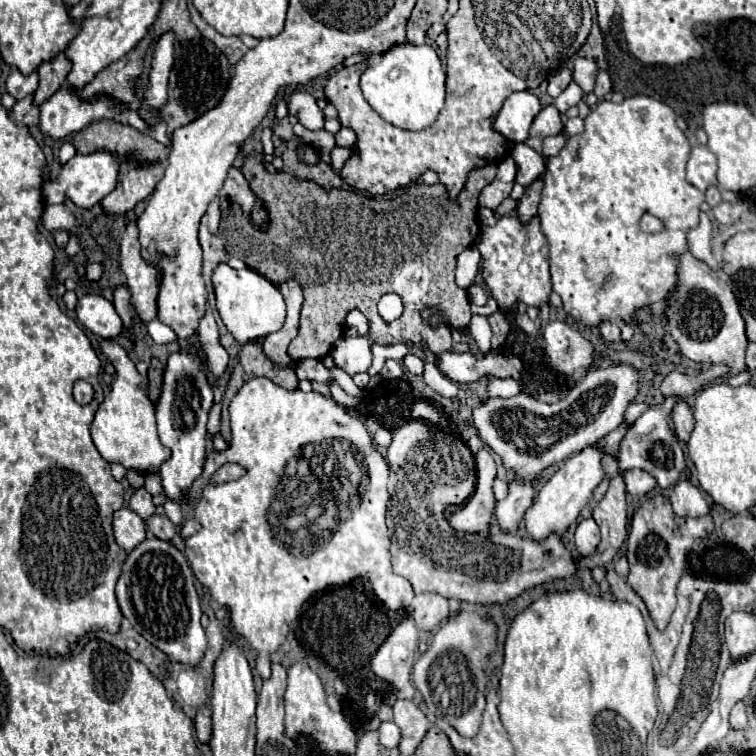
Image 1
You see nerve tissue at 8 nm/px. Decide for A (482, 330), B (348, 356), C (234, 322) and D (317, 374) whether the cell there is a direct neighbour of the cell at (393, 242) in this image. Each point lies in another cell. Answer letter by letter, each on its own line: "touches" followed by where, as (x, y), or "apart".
A: touches (469, 322)
B: touches (335, 341)
C: touches (262, 275)
D: touches (309, 357)

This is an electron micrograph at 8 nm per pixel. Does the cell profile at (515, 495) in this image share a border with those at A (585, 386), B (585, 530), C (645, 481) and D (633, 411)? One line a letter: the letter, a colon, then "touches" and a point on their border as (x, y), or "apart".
A: touches (525, 481)
B: apart
C: apart
D: apart

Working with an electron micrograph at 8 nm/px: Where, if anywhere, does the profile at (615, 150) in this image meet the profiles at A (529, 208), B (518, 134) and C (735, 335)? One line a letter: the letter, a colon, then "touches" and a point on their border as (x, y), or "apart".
A: touches (540, 196)
B: apart
C: touches (677, 274)

